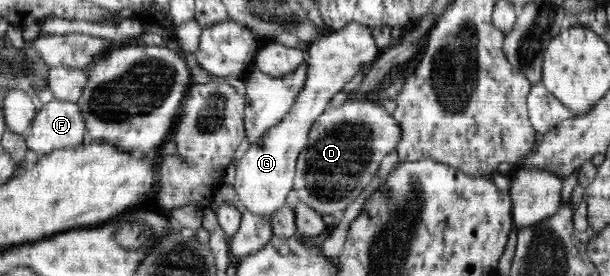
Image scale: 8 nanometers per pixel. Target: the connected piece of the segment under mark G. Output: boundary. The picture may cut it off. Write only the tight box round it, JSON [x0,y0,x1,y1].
[235,21,383,215]

